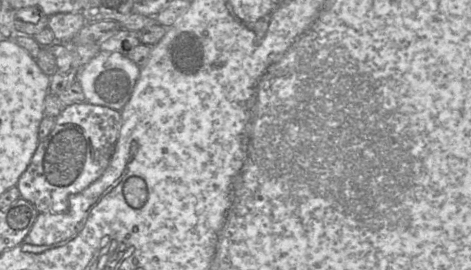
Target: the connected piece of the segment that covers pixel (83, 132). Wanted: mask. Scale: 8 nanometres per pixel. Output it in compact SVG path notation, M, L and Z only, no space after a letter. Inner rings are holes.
M88 102L66 106L55 118L50 134L40 140L28 167L17 182L21 197L34 204L39 213L65 212L69 207L70 198L96 182L108 168L117 147L122 124L121 110Z

